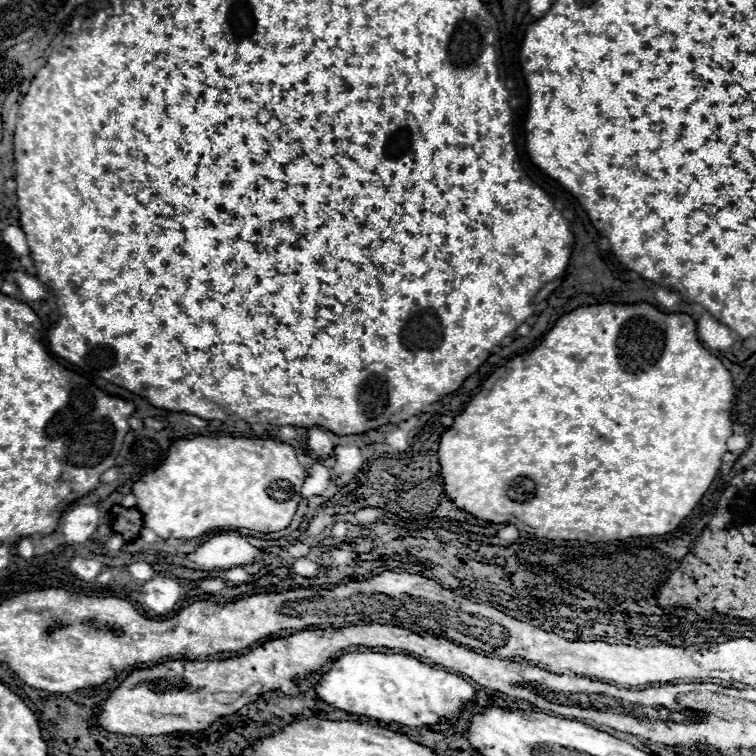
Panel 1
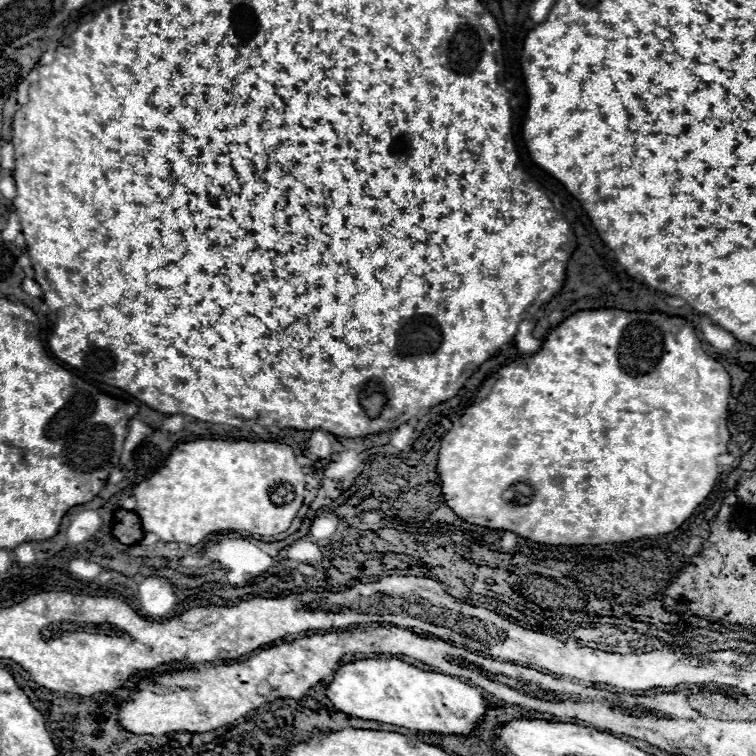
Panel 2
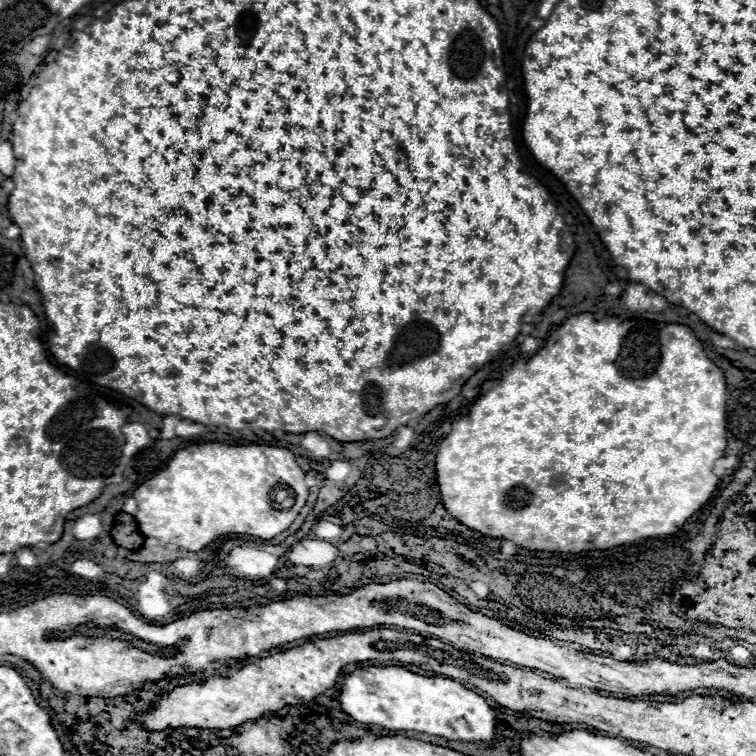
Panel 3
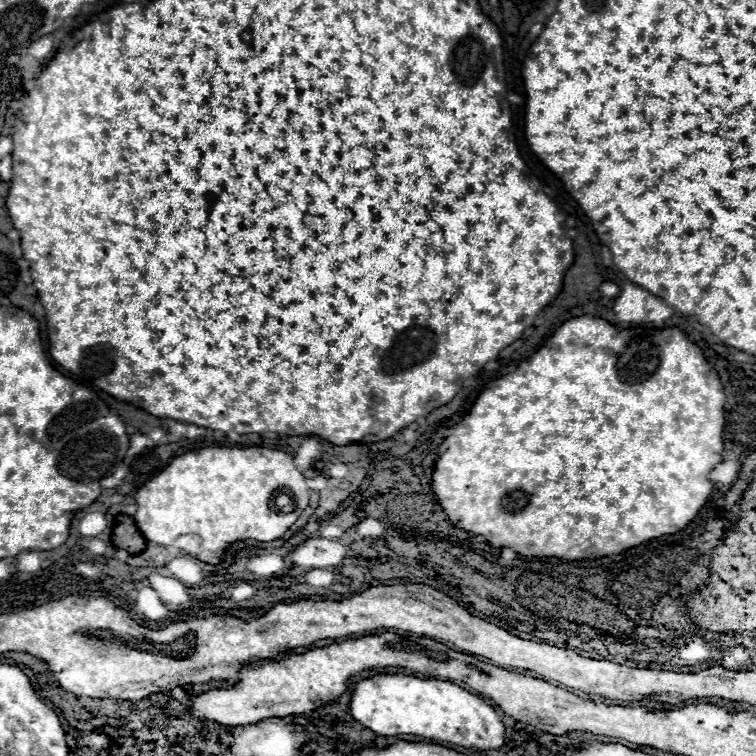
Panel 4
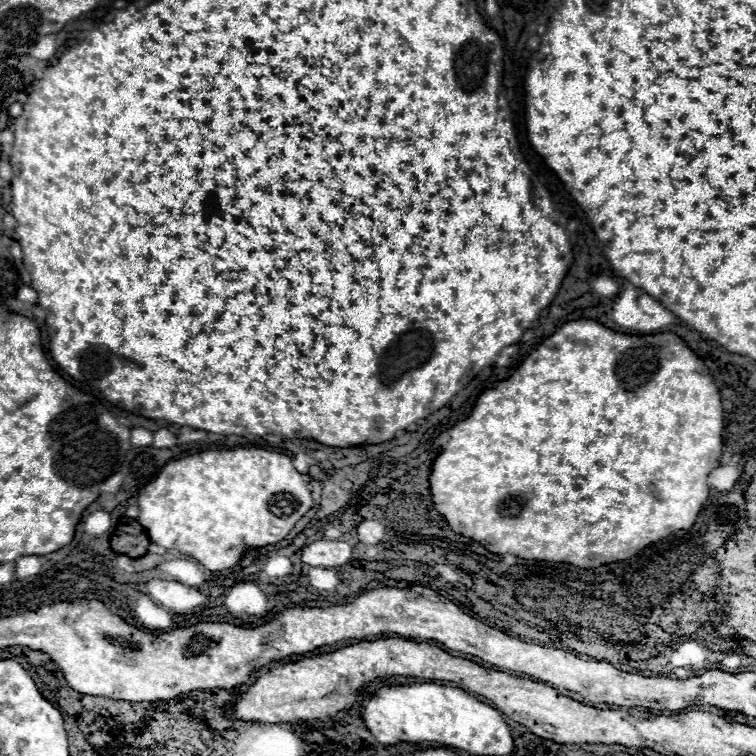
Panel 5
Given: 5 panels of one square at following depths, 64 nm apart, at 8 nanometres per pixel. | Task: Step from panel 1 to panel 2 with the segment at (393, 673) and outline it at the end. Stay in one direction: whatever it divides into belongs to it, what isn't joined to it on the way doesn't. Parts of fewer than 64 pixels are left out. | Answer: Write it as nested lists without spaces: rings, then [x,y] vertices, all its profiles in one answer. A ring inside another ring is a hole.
[[[398,658],[358,660],[340,666],[328,686],[328,698],[348,716],[420,732],[470,736],[486,720],[486,704],[476,688],[446,674],[424,672]]]

